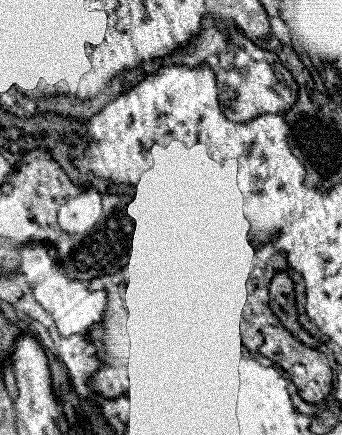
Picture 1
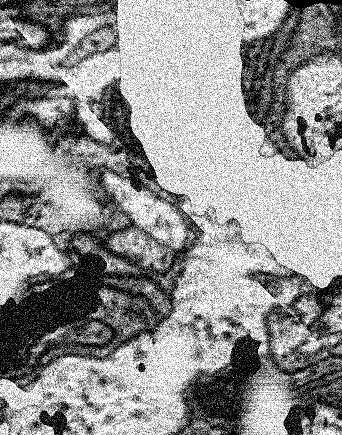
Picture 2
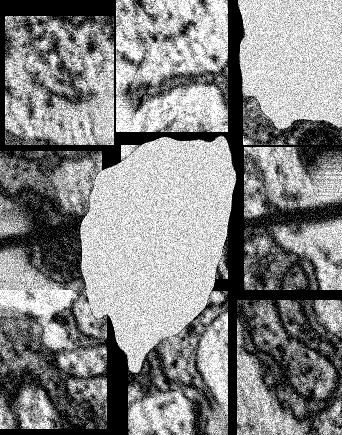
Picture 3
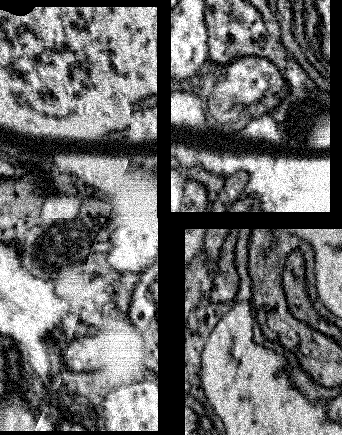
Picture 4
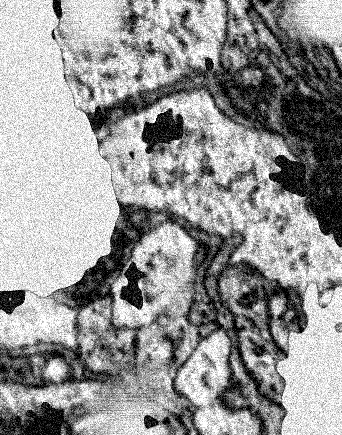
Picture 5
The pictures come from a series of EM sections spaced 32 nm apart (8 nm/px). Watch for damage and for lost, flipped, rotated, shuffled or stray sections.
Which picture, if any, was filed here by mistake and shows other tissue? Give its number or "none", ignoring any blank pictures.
none

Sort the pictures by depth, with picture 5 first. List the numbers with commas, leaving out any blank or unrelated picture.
5, 3, 4, 2, 1

